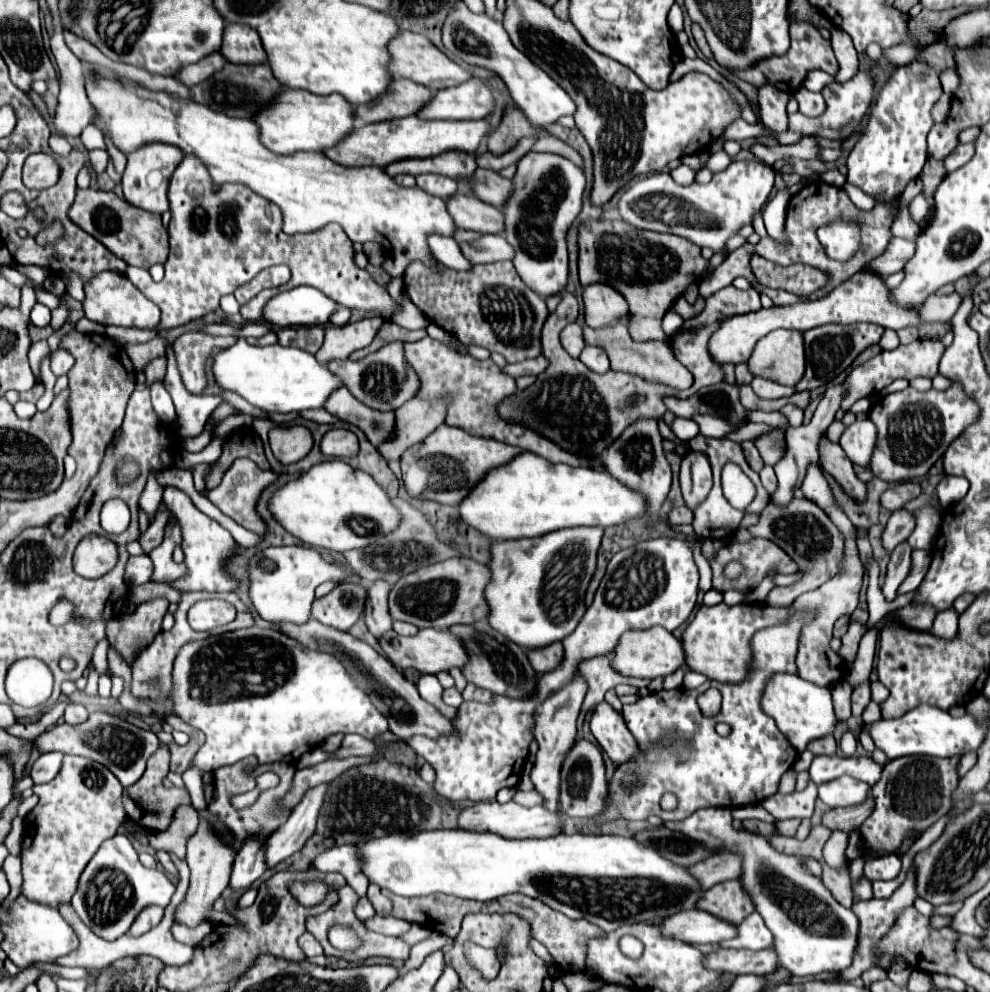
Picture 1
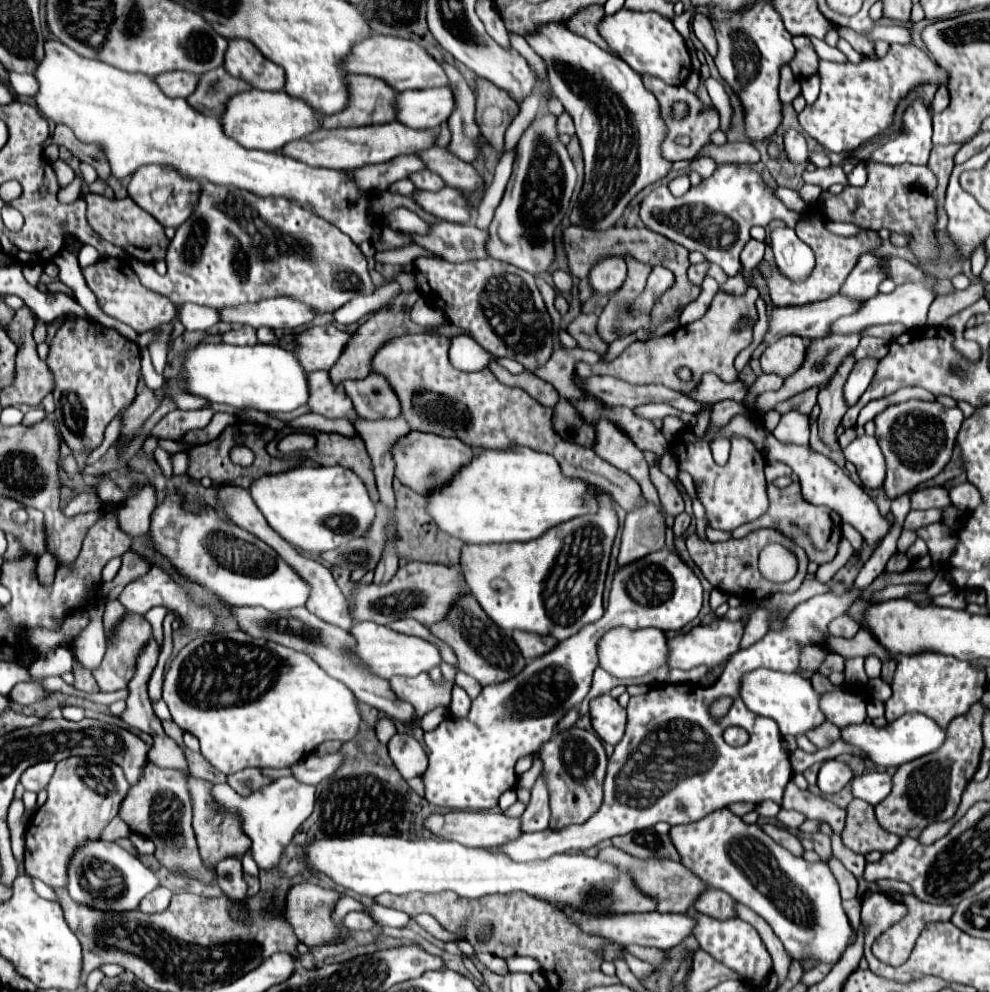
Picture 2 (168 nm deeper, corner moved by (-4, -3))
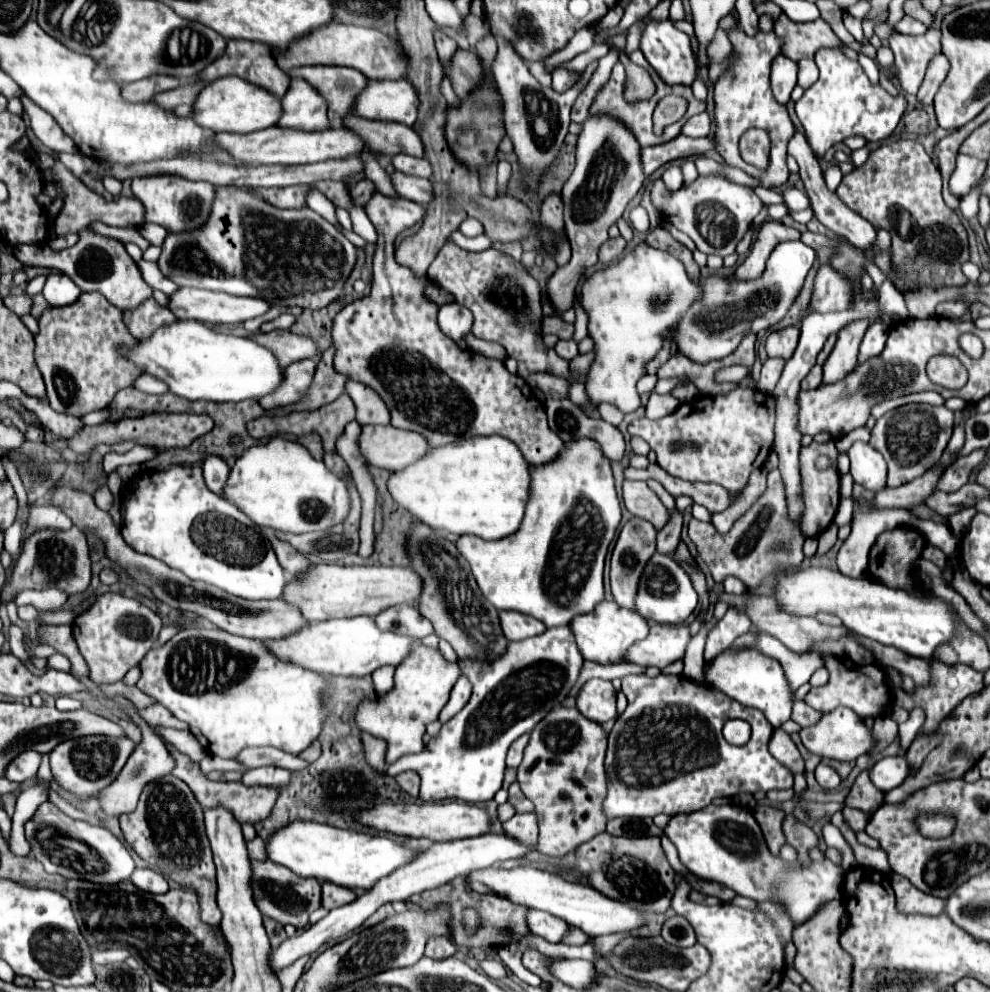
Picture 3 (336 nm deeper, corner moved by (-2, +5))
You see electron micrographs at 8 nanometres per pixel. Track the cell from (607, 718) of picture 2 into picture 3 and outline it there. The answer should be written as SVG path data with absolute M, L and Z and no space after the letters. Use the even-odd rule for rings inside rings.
M601 679L587 681L577 695L577 709L595 723L617 719L615 689L611 681L601 681Z

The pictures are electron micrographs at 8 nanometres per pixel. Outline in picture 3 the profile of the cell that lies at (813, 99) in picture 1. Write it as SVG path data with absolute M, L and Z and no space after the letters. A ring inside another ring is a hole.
M803 59L799 63L799 81L797 81L797 85L807 89L817 81L817 77L819 77L819 69L817 69L815 61L813 59Z

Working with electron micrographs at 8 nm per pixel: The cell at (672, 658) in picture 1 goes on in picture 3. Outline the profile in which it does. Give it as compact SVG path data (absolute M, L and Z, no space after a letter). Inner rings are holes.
M603 601L597 605L595 611L575 617L571 621L571 629L575 633L581 655L587 661L597 661L601 665L625 661L625 653L629 651L629 645L633 645L635 641L641 641L649 635L649 623L639 613L635 613L631 609L623 609L615 601Z

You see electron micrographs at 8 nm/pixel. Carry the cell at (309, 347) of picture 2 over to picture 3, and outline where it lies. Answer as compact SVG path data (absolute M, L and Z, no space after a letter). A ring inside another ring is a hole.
M271 331L271 333L255 333L253 341L257 341L259 345L271 349L277 359L281 361L283 367L301 361L301 359L313 359L319 355L319 349L315 345L315 341L307 335L297 335L291 331Z

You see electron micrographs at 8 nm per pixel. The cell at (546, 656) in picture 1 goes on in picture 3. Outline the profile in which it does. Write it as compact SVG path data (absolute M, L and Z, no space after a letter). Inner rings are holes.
M503 611L499 613L499 617L501 617L501 627L505 631L505 637L509 641L523 641L541 635L547 629L541 621L517 611Z

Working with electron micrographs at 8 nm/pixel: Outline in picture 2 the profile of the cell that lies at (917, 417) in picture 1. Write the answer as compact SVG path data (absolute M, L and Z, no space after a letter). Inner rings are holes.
M905 401L887 407L875 417L875 437L885 455L887 477L883 489L889 499L895 499L917 485L933 479L949 463L955 437L961 429L963 413L959 407L939 407L937 401Z

